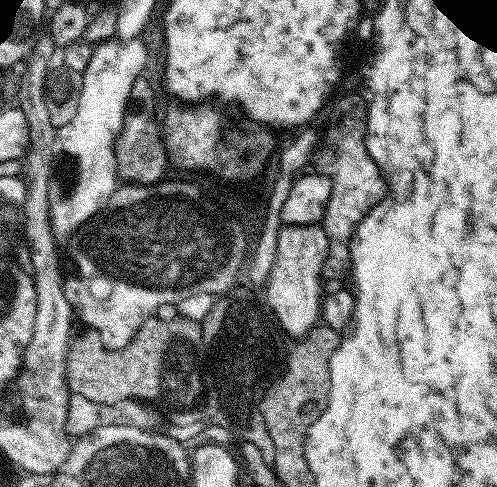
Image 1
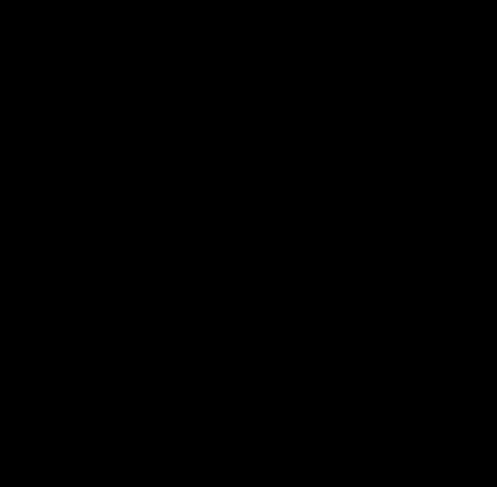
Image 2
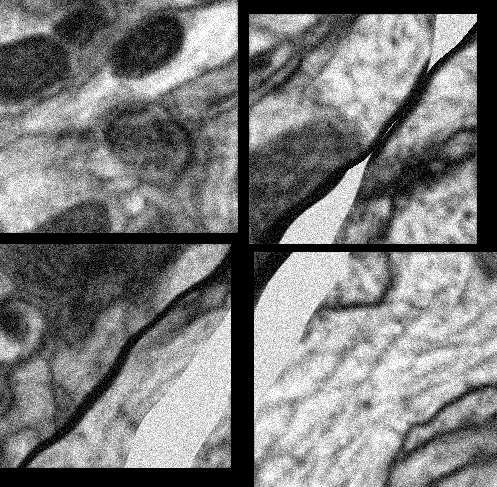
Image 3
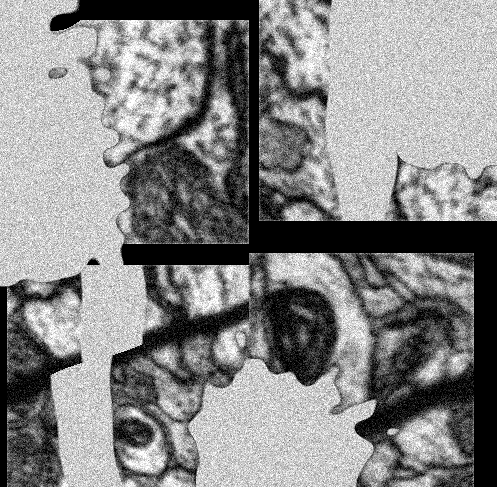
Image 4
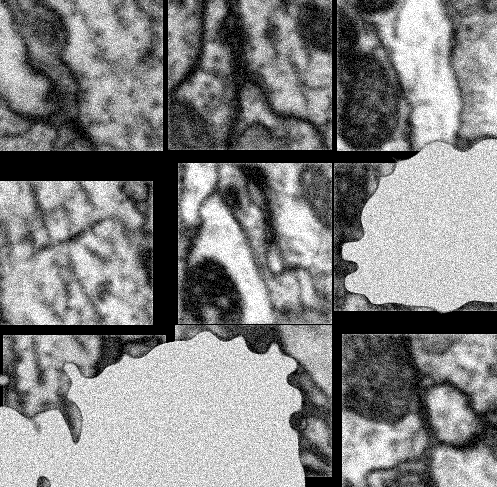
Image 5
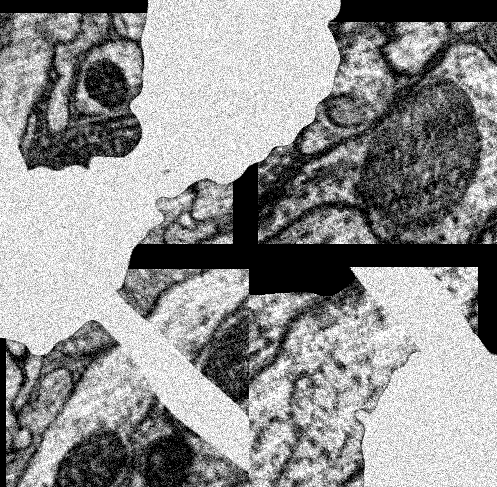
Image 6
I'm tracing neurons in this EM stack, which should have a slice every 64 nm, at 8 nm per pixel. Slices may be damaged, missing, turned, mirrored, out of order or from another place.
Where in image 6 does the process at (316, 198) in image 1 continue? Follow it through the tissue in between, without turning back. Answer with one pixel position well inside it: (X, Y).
(420, 32)

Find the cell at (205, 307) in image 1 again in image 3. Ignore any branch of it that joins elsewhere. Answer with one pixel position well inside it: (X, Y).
(133, 202)

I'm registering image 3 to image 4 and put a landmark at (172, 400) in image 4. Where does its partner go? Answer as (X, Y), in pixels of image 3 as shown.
(71, 362)

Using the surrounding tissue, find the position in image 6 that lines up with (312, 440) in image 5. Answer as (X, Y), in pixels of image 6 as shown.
(69, 102)

